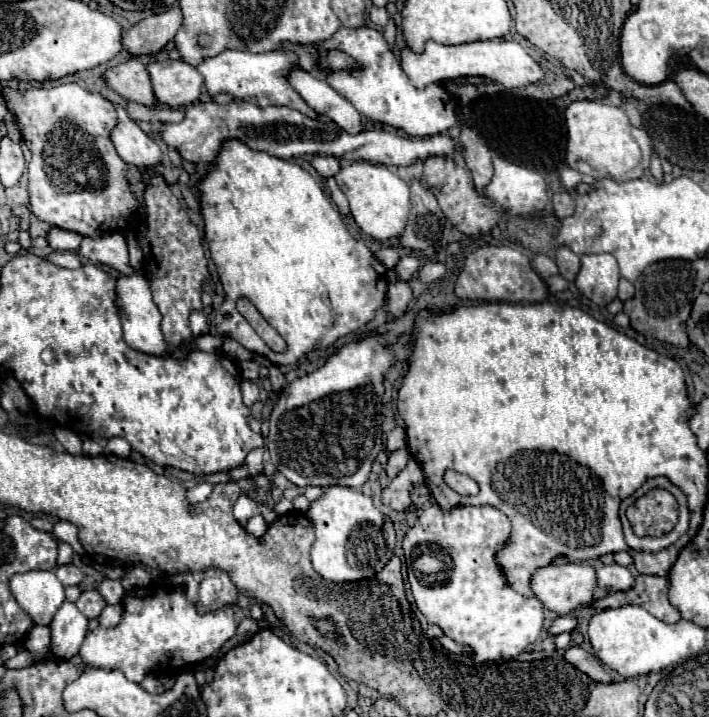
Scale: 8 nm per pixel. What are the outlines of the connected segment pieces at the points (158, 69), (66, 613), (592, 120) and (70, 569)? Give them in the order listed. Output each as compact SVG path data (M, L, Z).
M161 58L149 62L147 72L151 76L155 100L159 104L181 108L199 100L203 76L199 76L199 72L191 64L183 60Z
M65 602L59 612L55 614L55 620L51 622L51 650L57 658L69 660L73 658L87 634L87 618L77 610L75 604Z
M615 91L603 99L571 102L565 110L565 126L567 126L567 156L565 162L569 168L593 176L605 178L611 176L617 182L633 180L643 176L649 168L649 160L653 154L651 138L643 128L635 128L629 124L627 114L613 105L622 102L622 95Z
M67 564L67 566L57 566L55 568L57 578L61 580L63 586L75 586L83 580L83 572L75 566L75 564Z

